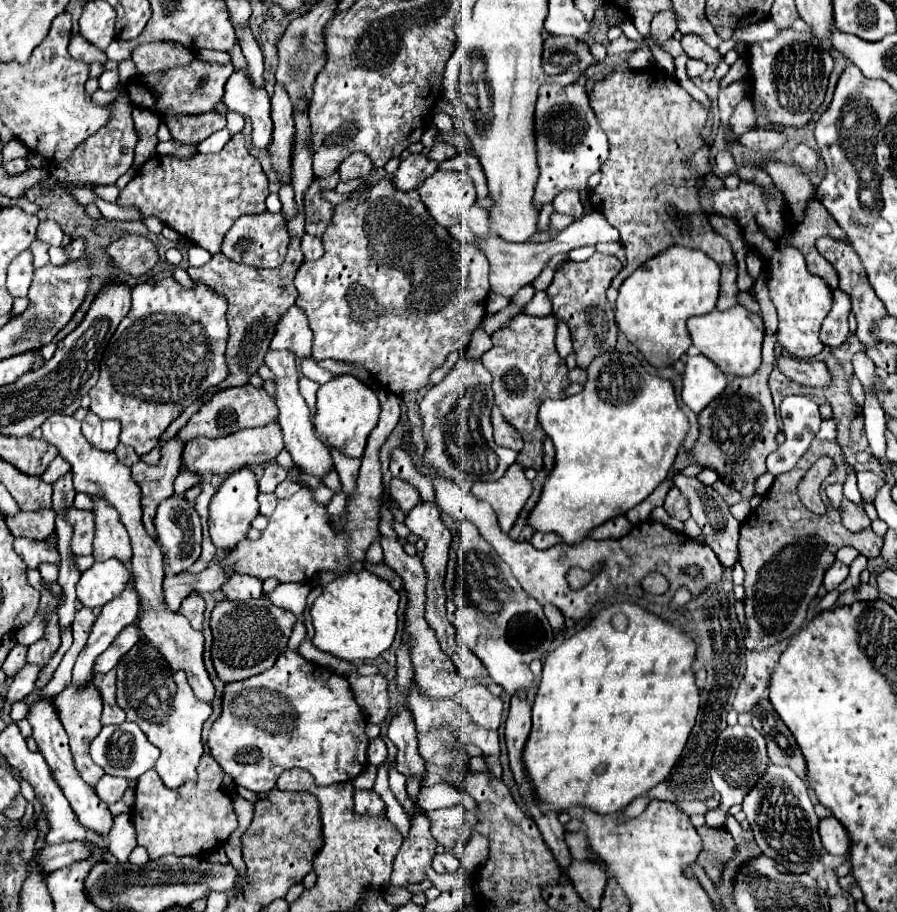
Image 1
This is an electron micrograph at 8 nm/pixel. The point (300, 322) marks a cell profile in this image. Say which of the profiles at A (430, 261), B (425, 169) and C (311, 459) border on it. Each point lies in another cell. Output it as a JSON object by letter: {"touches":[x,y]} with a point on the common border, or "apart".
{"A":{"touches":[308,325]},"B":"apart","C":{"touches":[284,349]}}

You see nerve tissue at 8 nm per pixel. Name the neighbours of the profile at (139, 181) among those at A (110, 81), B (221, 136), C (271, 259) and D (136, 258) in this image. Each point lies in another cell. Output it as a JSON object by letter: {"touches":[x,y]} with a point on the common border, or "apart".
{"A":"apart","B":{"touches":[215,152]},"C":{"touches":[235,221]},"D":"apart"}

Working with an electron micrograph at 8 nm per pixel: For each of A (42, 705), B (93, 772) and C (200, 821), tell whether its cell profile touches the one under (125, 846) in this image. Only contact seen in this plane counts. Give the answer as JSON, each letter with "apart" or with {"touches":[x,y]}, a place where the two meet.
{"A":{"touches":[110,827]},"B":"apart","C":{"touches":[135,828]}}

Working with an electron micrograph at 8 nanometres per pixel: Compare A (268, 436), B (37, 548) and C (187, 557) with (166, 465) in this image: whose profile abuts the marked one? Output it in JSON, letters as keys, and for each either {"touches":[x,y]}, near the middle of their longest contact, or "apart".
{"A":{"touches":[180,456]},"B":"apart","C":{"touches":[155,513]}}

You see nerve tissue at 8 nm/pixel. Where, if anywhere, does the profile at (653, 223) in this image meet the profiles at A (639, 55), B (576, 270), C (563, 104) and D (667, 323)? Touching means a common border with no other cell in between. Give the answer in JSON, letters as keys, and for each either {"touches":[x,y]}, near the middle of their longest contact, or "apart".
{"A":{"touches":[638,70]},"B":{"touches":[616,274]},"C":{"touches":[601,128]},"D":{"touches":[689,248]}}

